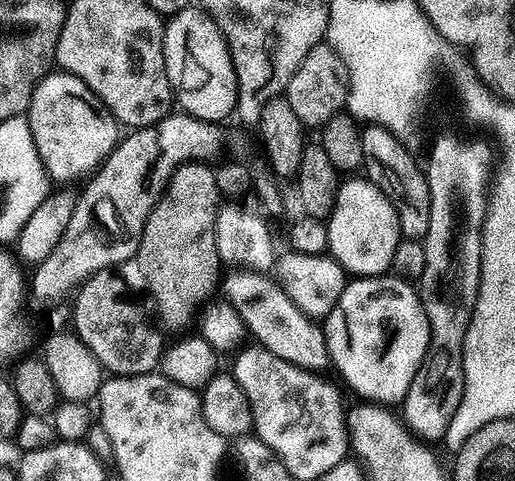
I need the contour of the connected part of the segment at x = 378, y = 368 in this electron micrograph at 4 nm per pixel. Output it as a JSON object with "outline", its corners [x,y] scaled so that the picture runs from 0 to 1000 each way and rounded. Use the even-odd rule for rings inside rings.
{"outline":[[[748,570],[742,574],[701,574],[683,578],[670,588],[664,603],[664,620],[656,620],[656,628],[649,636],[649,644],[641,644],[641,653],[627,667],[629,701],[637,713],[637,746],[660,771],[660,782],[701,823],[701,834],[720,836],[730,844],[769,844],[783,834],[784,823],[796,811],[796,794],[804,794],[804,778],[812,778],[812,761],[819,761],[823,738],[831,726],[835,711],[835,669],[827,661],[827,644],[819,644],[819,628],[816,626],[814,605],[794,584],[779,582],[767,570]]]}

